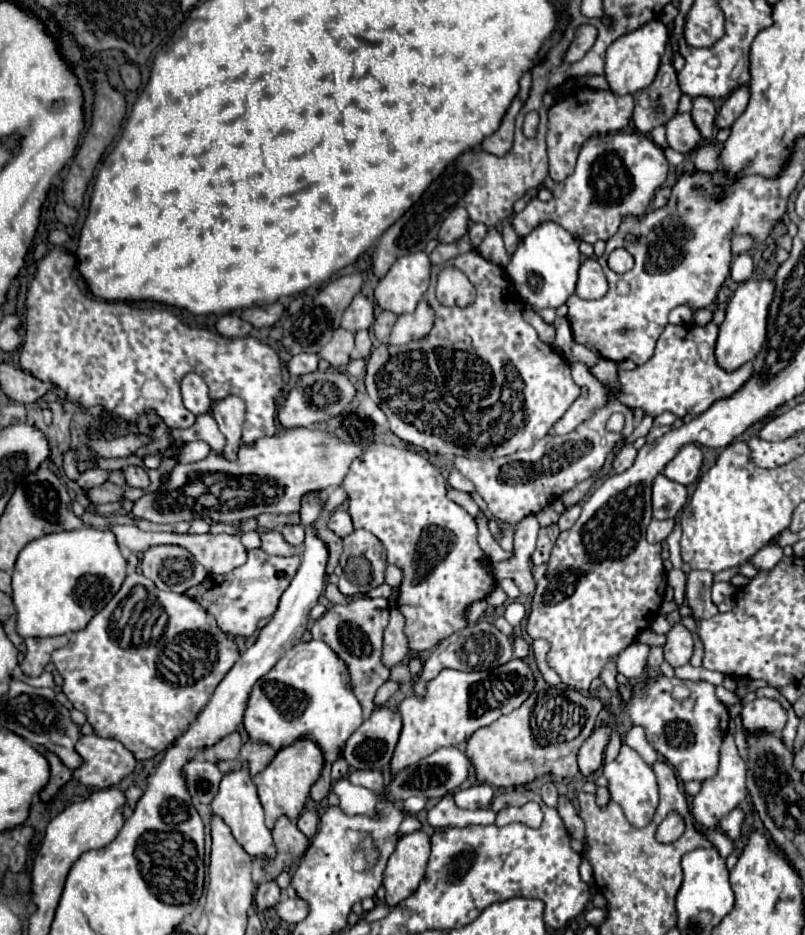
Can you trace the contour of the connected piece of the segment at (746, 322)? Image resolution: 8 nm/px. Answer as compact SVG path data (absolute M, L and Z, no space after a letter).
M747 280L747 282L741 282L733 292L733 296L727 300L725 320L719 326L719 336L715 344L715 358L723 370L733 372L745 362L755 360L759 348L765 342L767 308L771 304L773 292L775 292L775 284L771 280Z

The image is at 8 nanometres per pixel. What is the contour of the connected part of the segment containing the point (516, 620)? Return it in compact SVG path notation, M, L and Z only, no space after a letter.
M509 602L507 606L505 606L505 620L511 624L511 626L519 626L521 624L521 620L525 618L525 608L523 608L523 604L521 602Z

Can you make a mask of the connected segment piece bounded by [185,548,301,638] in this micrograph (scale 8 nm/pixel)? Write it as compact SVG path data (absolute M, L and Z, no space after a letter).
M255 548L249 552L249 558L243 566L223 576L209 576L203 584L187 590L185 596L199 602L211 616L215 616L217 626L223 632L249 638L257 632L257 622L261 618L273 616L277 602L293 580L299 564L299 556L267 556L261 548Z

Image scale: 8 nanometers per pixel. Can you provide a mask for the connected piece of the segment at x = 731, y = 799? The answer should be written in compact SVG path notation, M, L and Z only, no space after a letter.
M727 732L727 736L723 738L723 744L721 744L721 762L719 762L719 768L717 768L717 774L713 778L707 778L707 780L701 782L701 790L699 790L699 794L695 794L695 798L691 802L693 818L705 828L715 828L727 812L731 812L733 808L737 808L745 800L745 796L747 796L745 760L737 752L733 734Z

